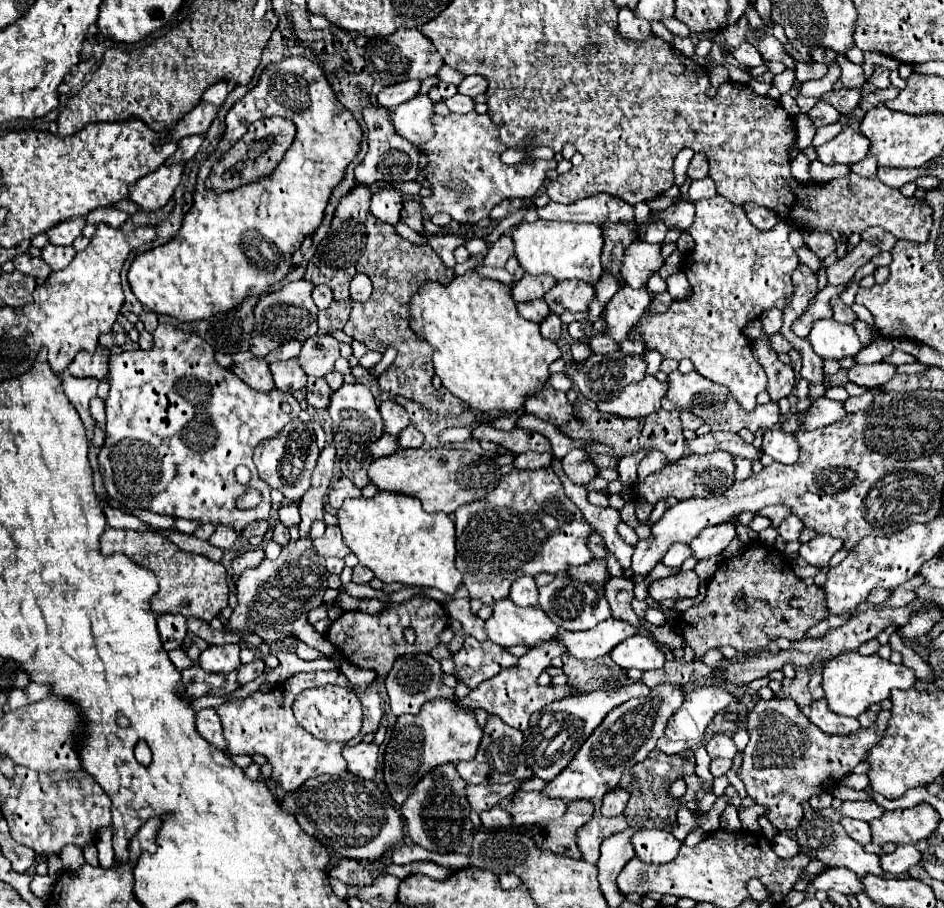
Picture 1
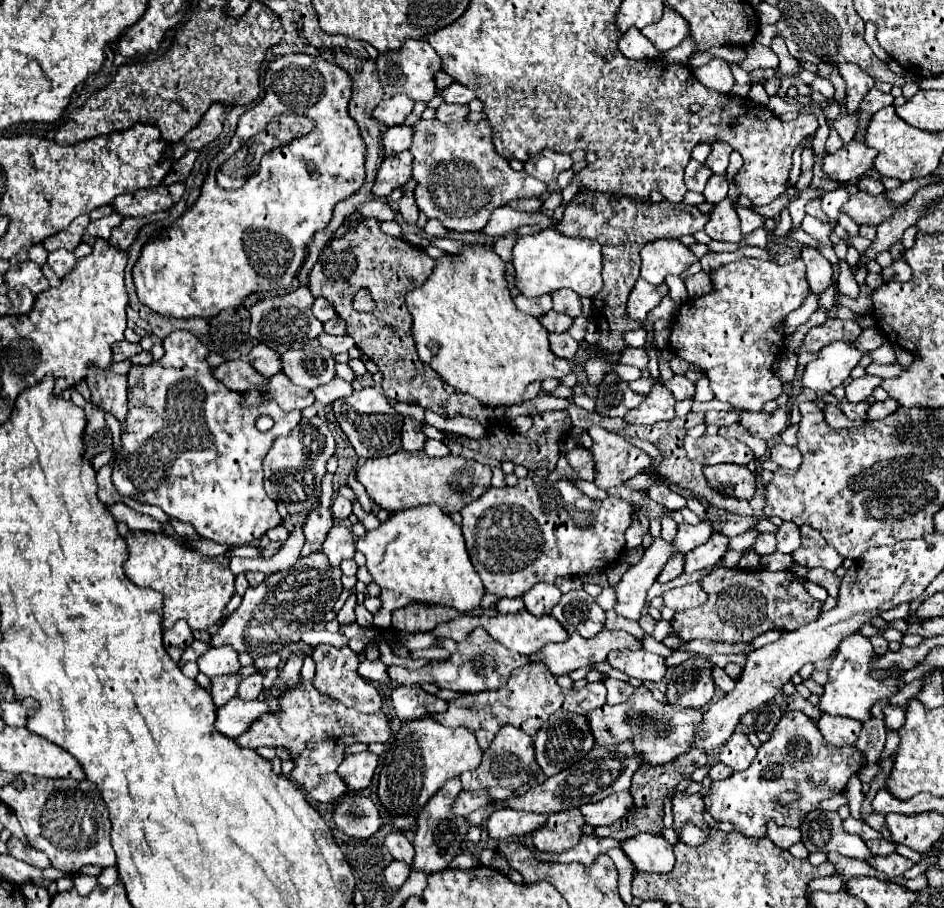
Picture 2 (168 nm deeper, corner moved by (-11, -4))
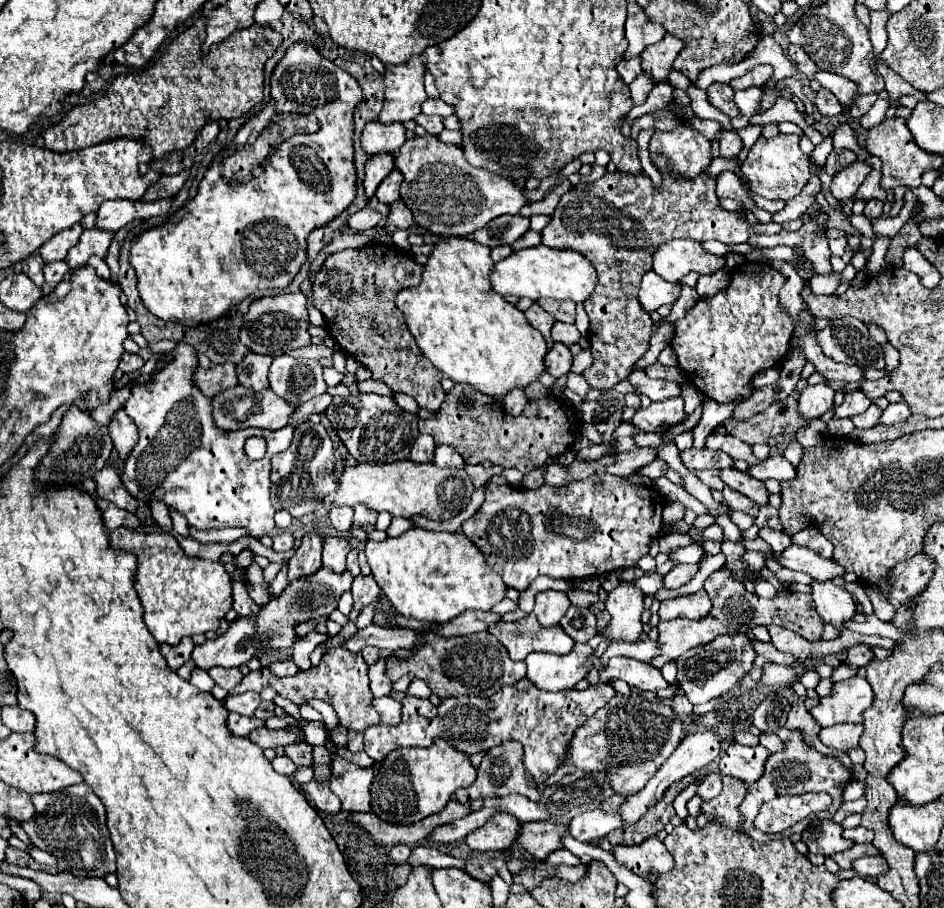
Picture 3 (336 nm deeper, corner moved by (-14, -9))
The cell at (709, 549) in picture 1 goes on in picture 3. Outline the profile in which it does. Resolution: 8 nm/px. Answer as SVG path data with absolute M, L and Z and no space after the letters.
M697 563L695 565L677 565L677 567L673 567L667 575L663 575L663 587L665 589L679 589L679 587L687 585L693 579L693 575L697 573L697 569L699 569Z

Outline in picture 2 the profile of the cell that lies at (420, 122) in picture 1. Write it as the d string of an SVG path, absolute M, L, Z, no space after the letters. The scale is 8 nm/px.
M400 124L400 126L392 126L388 128L388 132L384 134L384 140L382 140L382 148L384 148L384 154L398 154L402 150L408 150L410 144L412 144L412 134L414 134L414 126L410 124Z

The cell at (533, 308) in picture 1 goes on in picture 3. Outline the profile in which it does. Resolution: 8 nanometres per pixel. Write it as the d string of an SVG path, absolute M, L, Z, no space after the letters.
M555 323L553 325L553 329L551 329L551 337L553 337L553 341L557 341L557 343L563 343L563 345L573 345L573 343L577 343L579 341L579 331L577 331L577 327L575 325L565 325L565 323Z

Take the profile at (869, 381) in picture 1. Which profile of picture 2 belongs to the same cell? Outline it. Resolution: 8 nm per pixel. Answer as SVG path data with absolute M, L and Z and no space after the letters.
M862 376L858 380L852 380L848 386L846 386L846 400L848 402L862 402L866 400L874 388L878 388L882 384L882 378L880 376Z

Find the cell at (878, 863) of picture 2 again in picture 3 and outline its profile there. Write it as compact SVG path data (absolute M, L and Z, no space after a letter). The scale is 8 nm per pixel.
M879 855L877 857L861 857L851 863L851 869L859 877L875 877L875 875L887 871L887 863L883 863L883 859L879 859Z

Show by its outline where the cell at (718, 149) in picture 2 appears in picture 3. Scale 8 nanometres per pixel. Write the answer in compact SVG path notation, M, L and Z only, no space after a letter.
M721 129L719 145L721 145L723 157L737 157L741 153L741 147L743 147L739 135L735 131L727 131L727 129Z

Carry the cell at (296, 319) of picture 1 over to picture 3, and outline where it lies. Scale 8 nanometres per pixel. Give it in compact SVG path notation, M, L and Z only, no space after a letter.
M301 291L259 297L249 305L249 311L243 317L243 327L239 329L239 339L247 349L261 355L281 355L299 347L311 345L311 337L307 333L309 315L307 315L307 299Z

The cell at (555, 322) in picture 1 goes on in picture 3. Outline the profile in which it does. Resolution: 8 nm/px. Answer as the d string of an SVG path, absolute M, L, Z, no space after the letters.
M555 343L553 349L545 355L547 373L553 375L553 377L567 375L569 369L571 369L571 363L573 363L573 357L569 353L569 347L563 345L563 343Z

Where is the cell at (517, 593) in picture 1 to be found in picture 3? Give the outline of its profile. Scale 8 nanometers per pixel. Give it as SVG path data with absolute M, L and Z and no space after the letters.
M543 591L543 593L537 593L537 597L535 597L533 613L537 615L537 619L543 627L553 627L567 613L569 605L571 603L569 603L565 593L561 593L561 591Z

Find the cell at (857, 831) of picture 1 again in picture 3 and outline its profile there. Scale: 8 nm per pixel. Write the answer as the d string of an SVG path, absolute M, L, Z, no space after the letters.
M855 827L855 829L845 829L843 831L843 837L847 841L853 841L853 843L869 843L873 839L871 831L863 829L863 827Z

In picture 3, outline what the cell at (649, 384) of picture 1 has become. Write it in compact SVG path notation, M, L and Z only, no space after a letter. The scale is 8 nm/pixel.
M671 397L667 401L651 403L647 409L639 409L631 423L637 427L637 431L655 431L661 425L679 425L685 419L683 411L683 399Z

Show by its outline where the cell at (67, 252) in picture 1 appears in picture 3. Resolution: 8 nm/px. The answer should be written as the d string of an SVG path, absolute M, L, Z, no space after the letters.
M55 261L43 267L43 275L45 275L45 283L49 287L55 287L57 283L61 283L67 277L67 263L65 261Z

